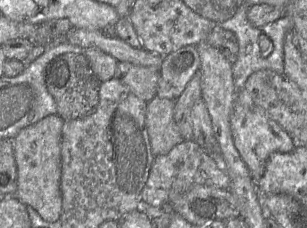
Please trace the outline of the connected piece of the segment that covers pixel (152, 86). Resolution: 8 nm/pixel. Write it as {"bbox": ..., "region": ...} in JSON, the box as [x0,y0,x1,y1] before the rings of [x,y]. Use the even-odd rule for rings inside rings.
{"bbox":[114,62,159,103],"region":[[[118,62],[114,77],[147,103],[156,97],[159,73],[154,68]]]}

